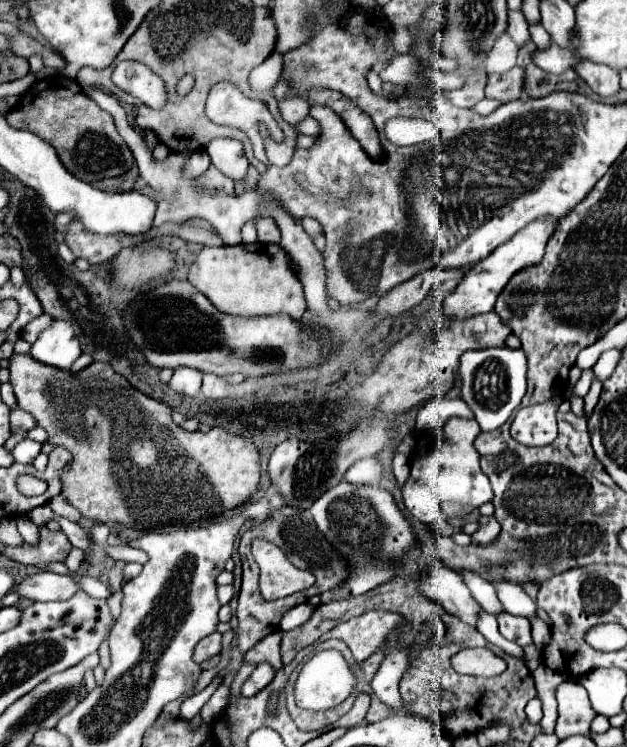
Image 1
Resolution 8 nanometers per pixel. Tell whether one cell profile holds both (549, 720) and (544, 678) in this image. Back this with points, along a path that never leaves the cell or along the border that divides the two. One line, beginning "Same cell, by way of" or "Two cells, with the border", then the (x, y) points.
Same cell, by way of (548, 699)

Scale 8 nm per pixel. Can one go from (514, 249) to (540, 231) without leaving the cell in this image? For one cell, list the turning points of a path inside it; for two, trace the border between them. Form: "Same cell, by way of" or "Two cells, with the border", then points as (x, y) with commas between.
Same cell, by way of (526, 240)

